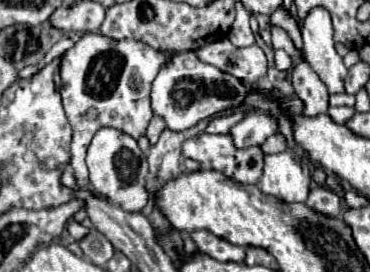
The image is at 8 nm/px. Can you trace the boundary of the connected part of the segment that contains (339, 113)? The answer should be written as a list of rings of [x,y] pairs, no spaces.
[[[330,107],[326,113],[328,113],[328,117],[330,117],[334,123],[344,125],[344,123],[354,115],[354,109],[352,109],[352,107]]]

